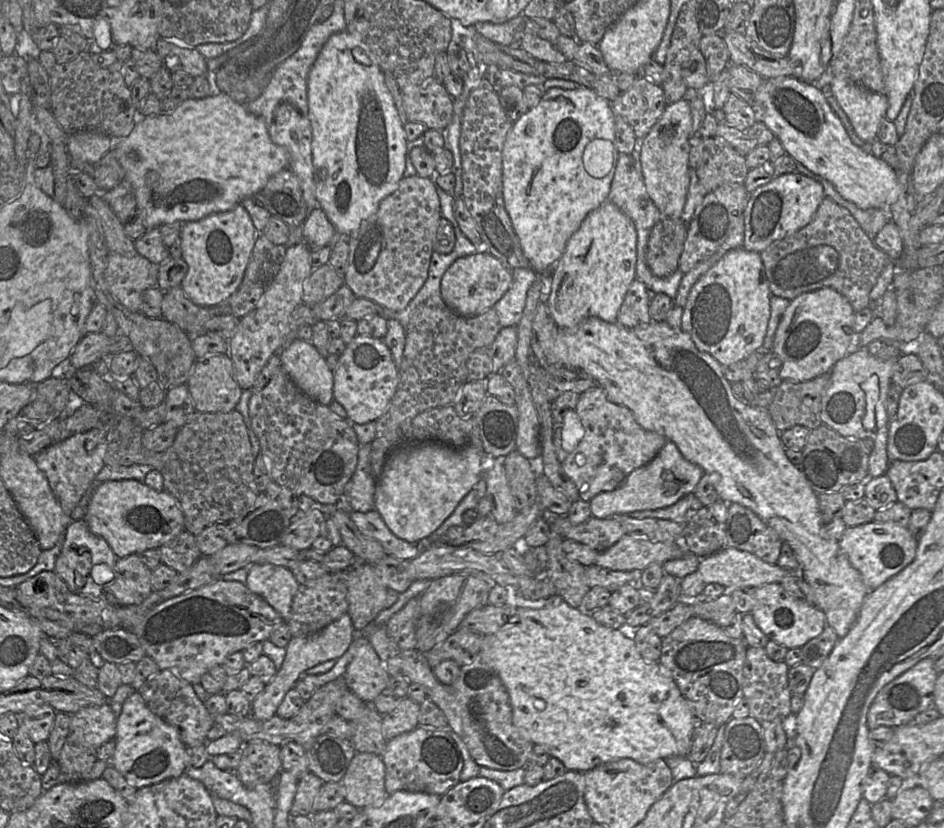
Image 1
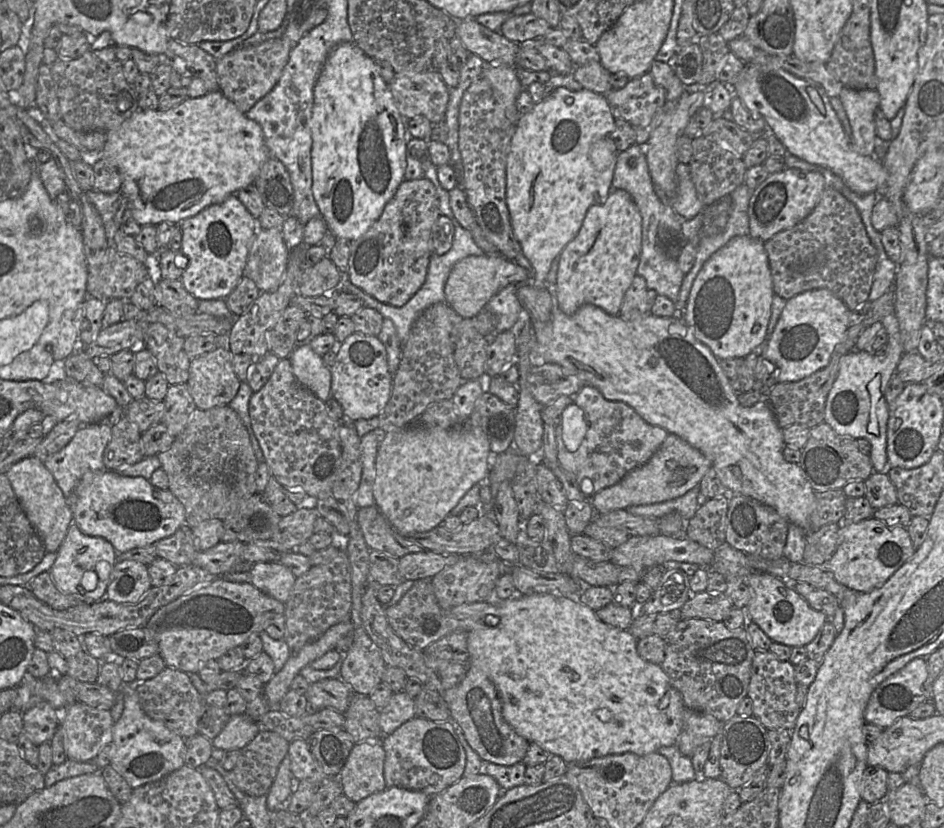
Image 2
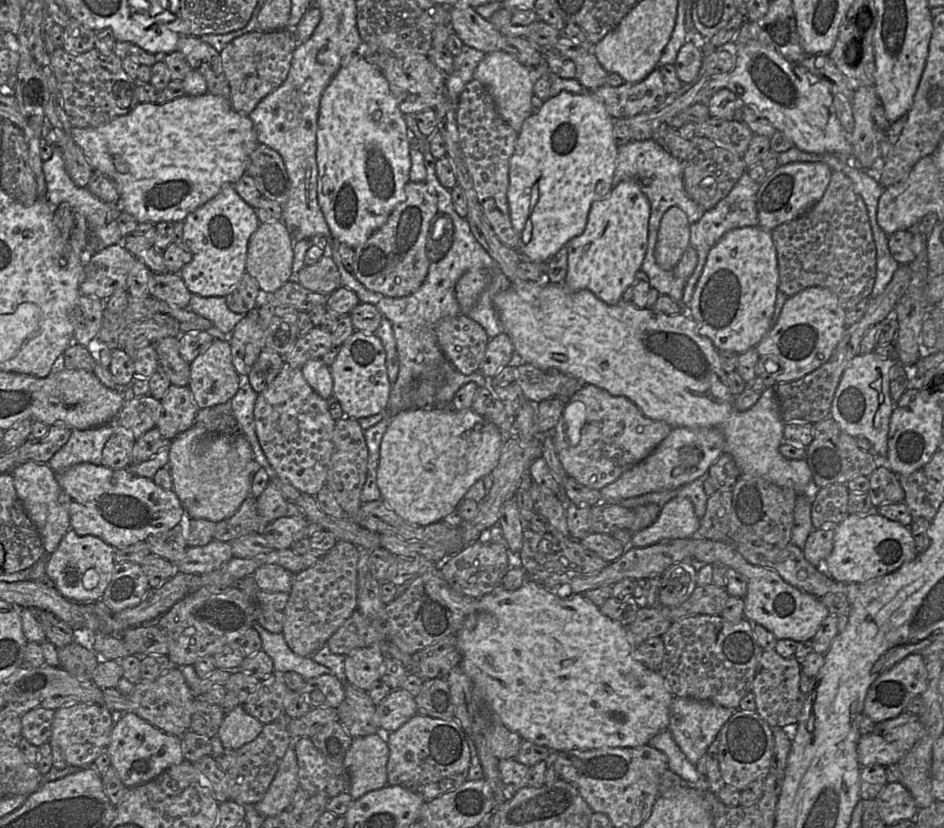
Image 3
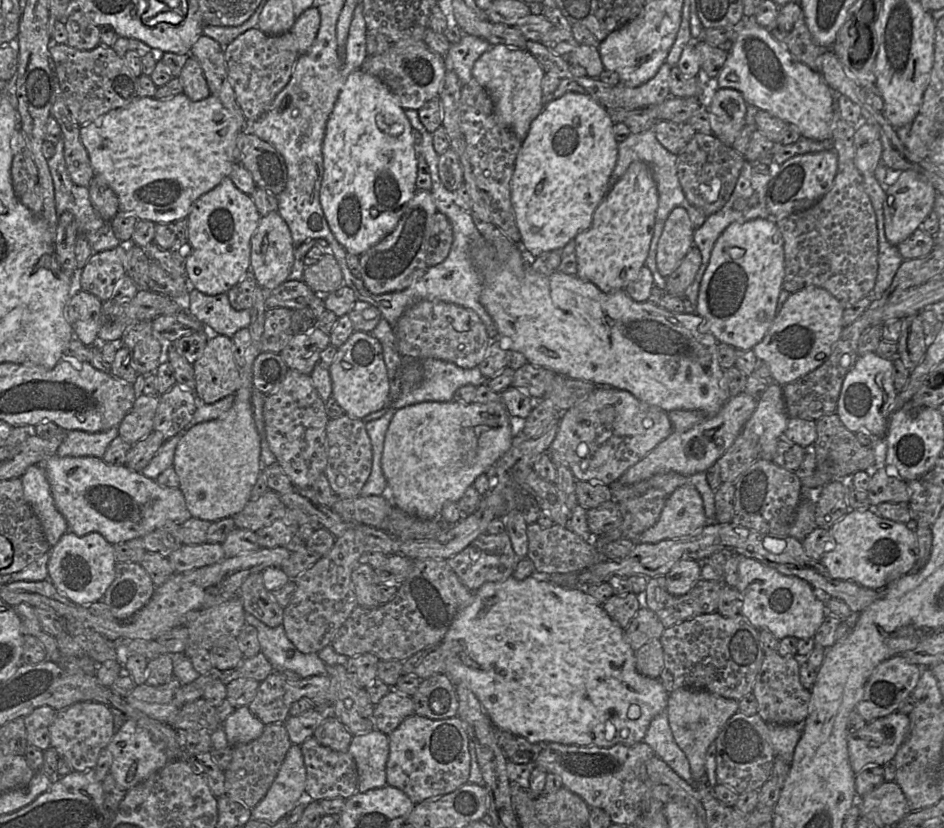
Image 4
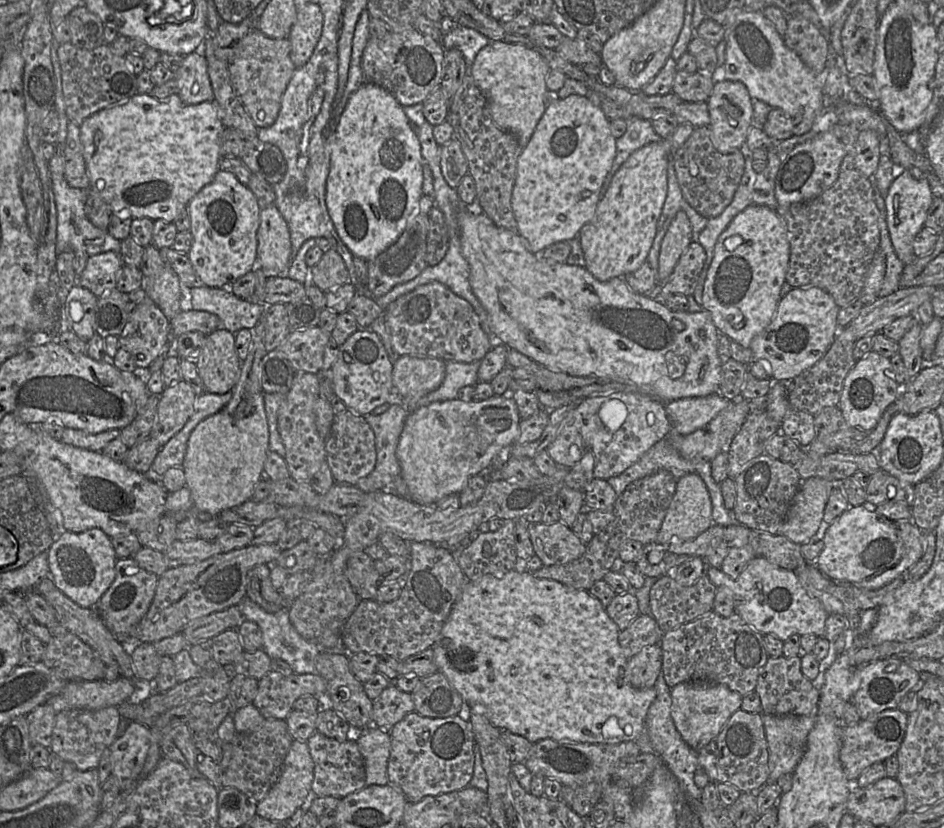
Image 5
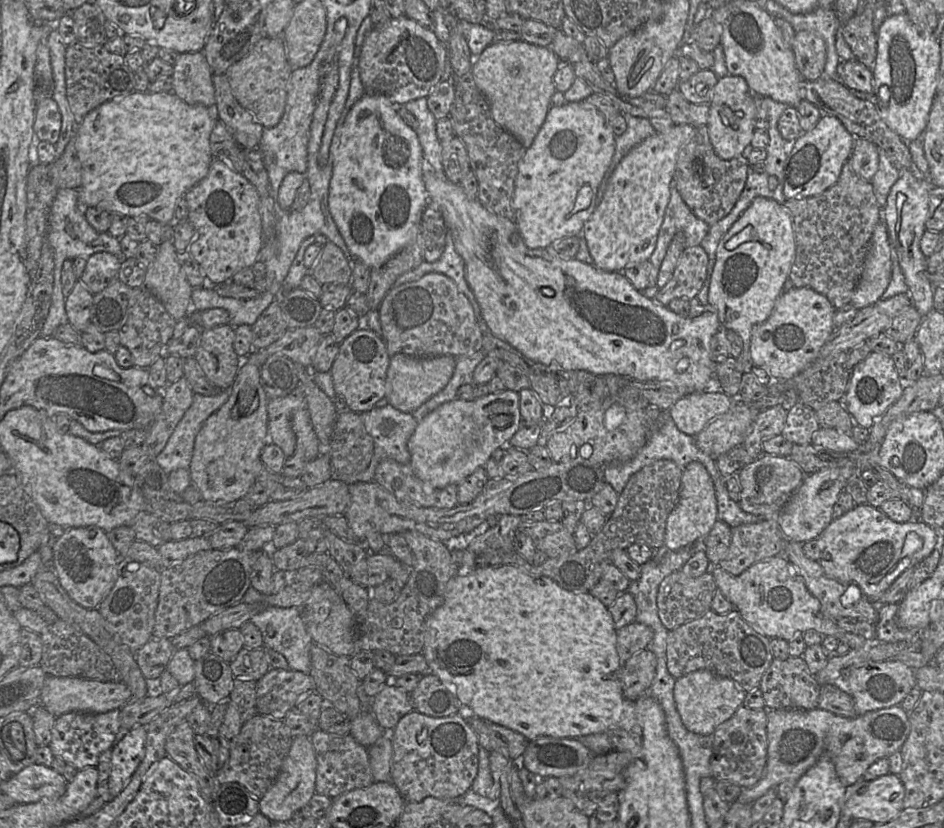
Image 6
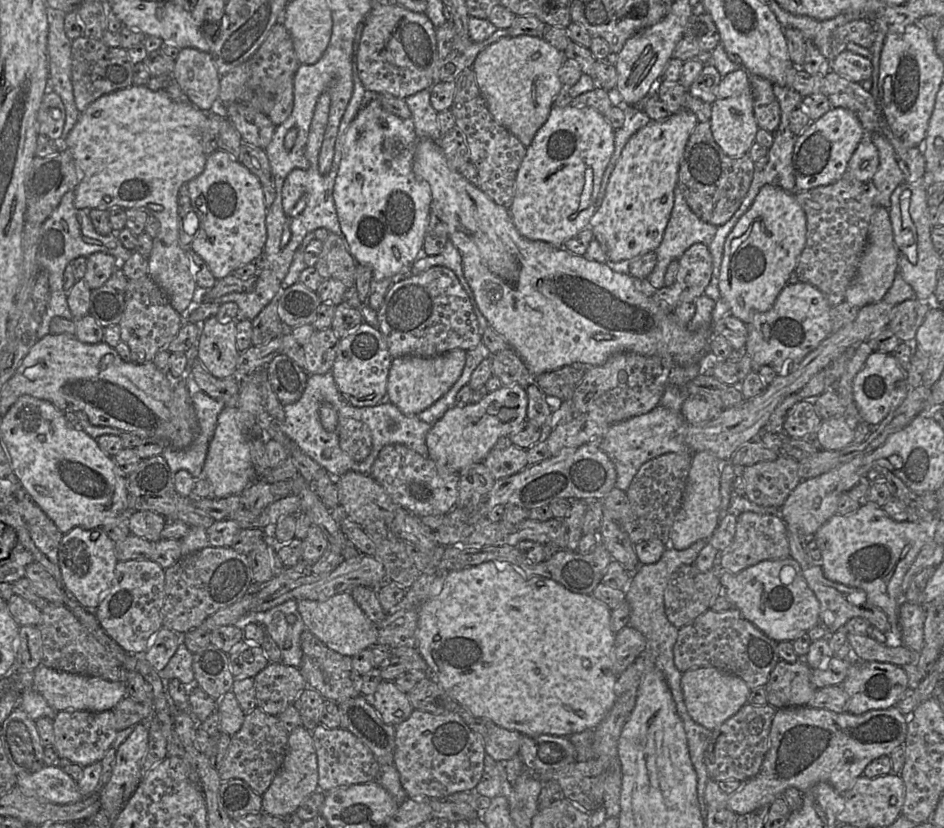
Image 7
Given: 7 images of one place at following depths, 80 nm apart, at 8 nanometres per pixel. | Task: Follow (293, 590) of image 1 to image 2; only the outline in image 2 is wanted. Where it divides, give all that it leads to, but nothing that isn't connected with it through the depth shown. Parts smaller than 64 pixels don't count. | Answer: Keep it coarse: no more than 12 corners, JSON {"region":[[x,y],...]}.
{"region":[[279,562],[251,564],[250,583],[286,603],[296,577]]}

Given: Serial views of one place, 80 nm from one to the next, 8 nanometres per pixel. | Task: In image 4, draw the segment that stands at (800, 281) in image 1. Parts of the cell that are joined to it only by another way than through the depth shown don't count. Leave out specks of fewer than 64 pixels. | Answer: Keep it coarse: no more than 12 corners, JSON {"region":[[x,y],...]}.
{"region":[[835,111],[832,188],[776,222],[782,289],[872,293],[876,215]]}

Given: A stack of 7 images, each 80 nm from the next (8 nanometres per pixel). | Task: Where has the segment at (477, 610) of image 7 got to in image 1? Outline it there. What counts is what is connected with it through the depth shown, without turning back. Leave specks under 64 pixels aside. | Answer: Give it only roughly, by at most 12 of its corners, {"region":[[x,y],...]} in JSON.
{"region":[[557,595],[478,654],[567,770],[689,756],[632,632]]}

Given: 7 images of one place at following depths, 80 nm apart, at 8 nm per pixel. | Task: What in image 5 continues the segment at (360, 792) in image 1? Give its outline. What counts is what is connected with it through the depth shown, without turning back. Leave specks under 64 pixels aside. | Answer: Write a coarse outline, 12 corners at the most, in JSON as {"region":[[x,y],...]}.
{"region":[[370,725],[355,740],[366,786],[388,784],[390,732]]}

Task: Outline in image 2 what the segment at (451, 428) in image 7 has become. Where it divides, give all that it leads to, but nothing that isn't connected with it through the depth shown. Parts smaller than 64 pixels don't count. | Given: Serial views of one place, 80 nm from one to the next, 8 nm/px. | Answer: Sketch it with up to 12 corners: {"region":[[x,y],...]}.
{"region":[[412,424],[379,444],[375,505],[401,536],[488,476],[487,436]]}

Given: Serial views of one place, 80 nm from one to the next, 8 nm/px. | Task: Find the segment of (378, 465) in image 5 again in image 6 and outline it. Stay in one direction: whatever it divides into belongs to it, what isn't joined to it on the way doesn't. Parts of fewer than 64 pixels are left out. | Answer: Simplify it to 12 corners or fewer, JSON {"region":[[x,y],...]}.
{"region":[[391,404],[358,414],[373,437],[368,467],[332,478],[374,481],[385,459],[409,464],[407,444],[418,424]]}

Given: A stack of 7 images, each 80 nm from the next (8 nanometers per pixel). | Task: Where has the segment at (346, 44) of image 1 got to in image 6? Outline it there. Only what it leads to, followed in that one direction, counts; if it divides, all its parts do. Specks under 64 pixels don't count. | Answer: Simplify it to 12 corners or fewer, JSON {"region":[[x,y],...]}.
{"region":[[383,95],[348,112],[329,210],[383,266],[430,199],[418,136]]}

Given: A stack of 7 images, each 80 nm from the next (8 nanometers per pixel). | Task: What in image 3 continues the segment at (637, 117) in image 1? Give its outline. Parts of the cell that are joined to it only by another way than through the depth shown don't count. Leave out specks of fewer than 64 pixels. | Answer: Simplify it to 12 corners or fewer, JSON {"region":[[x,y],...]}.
{"region":[[659,68],[638,83],[589,91],[613,118],[629,118],[667,97]]}

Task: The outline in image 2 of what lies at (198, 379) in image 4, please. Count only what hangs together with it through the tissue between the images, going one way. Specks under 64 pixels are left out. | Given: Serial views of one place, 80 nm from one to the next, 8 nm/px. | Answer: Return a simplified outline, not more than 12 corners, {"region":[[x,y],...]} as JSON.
{"region":[[223,346],[191,360],[197,409],[229,405],[240,383]]}

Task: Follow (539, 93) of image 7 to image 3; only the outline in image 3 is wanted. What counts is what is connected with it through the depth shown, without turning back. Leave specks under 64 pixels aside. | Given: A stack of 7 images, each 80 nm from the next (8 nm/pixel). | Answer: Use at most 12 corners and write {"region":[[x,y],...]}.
{"region":[[501,50],[473,77],[519,133],[533,114],[535,69]]}

